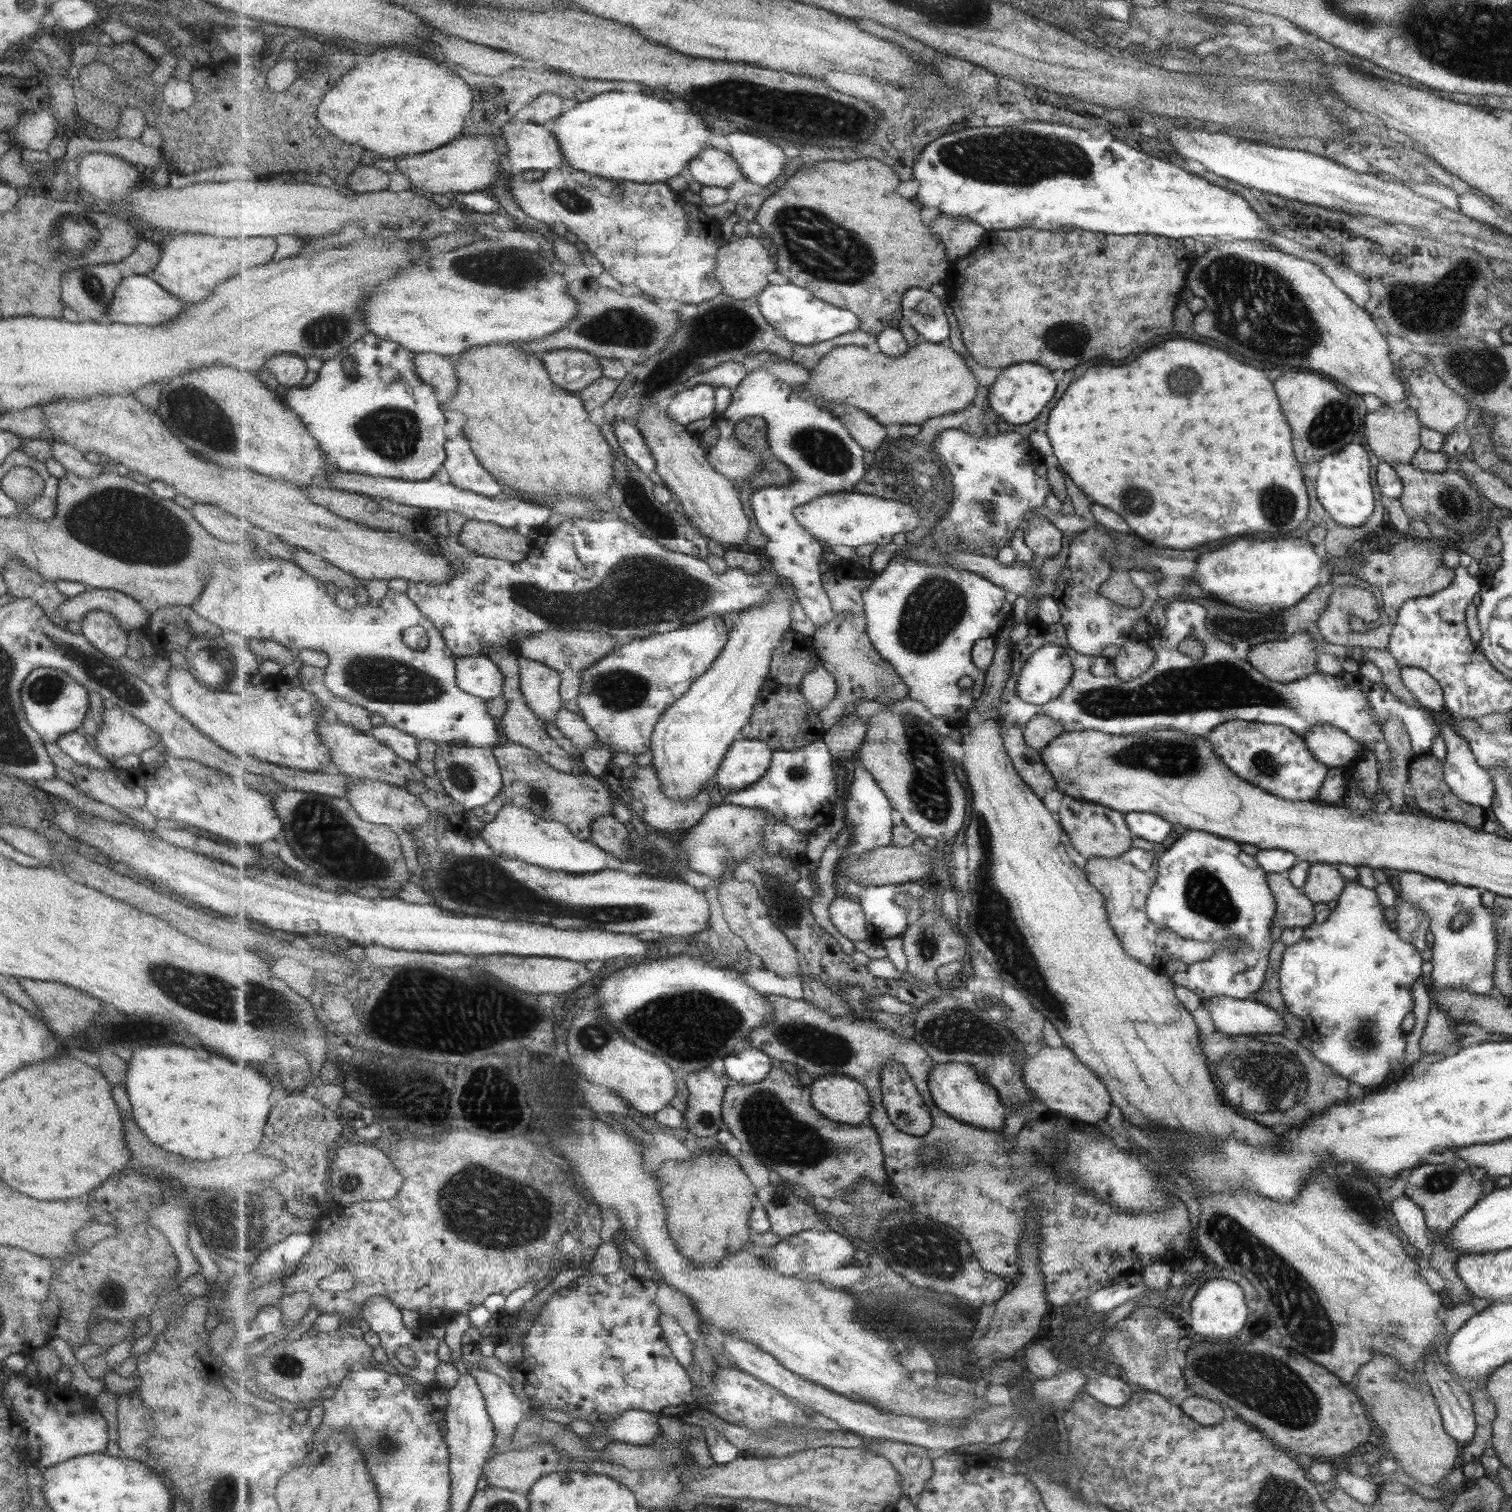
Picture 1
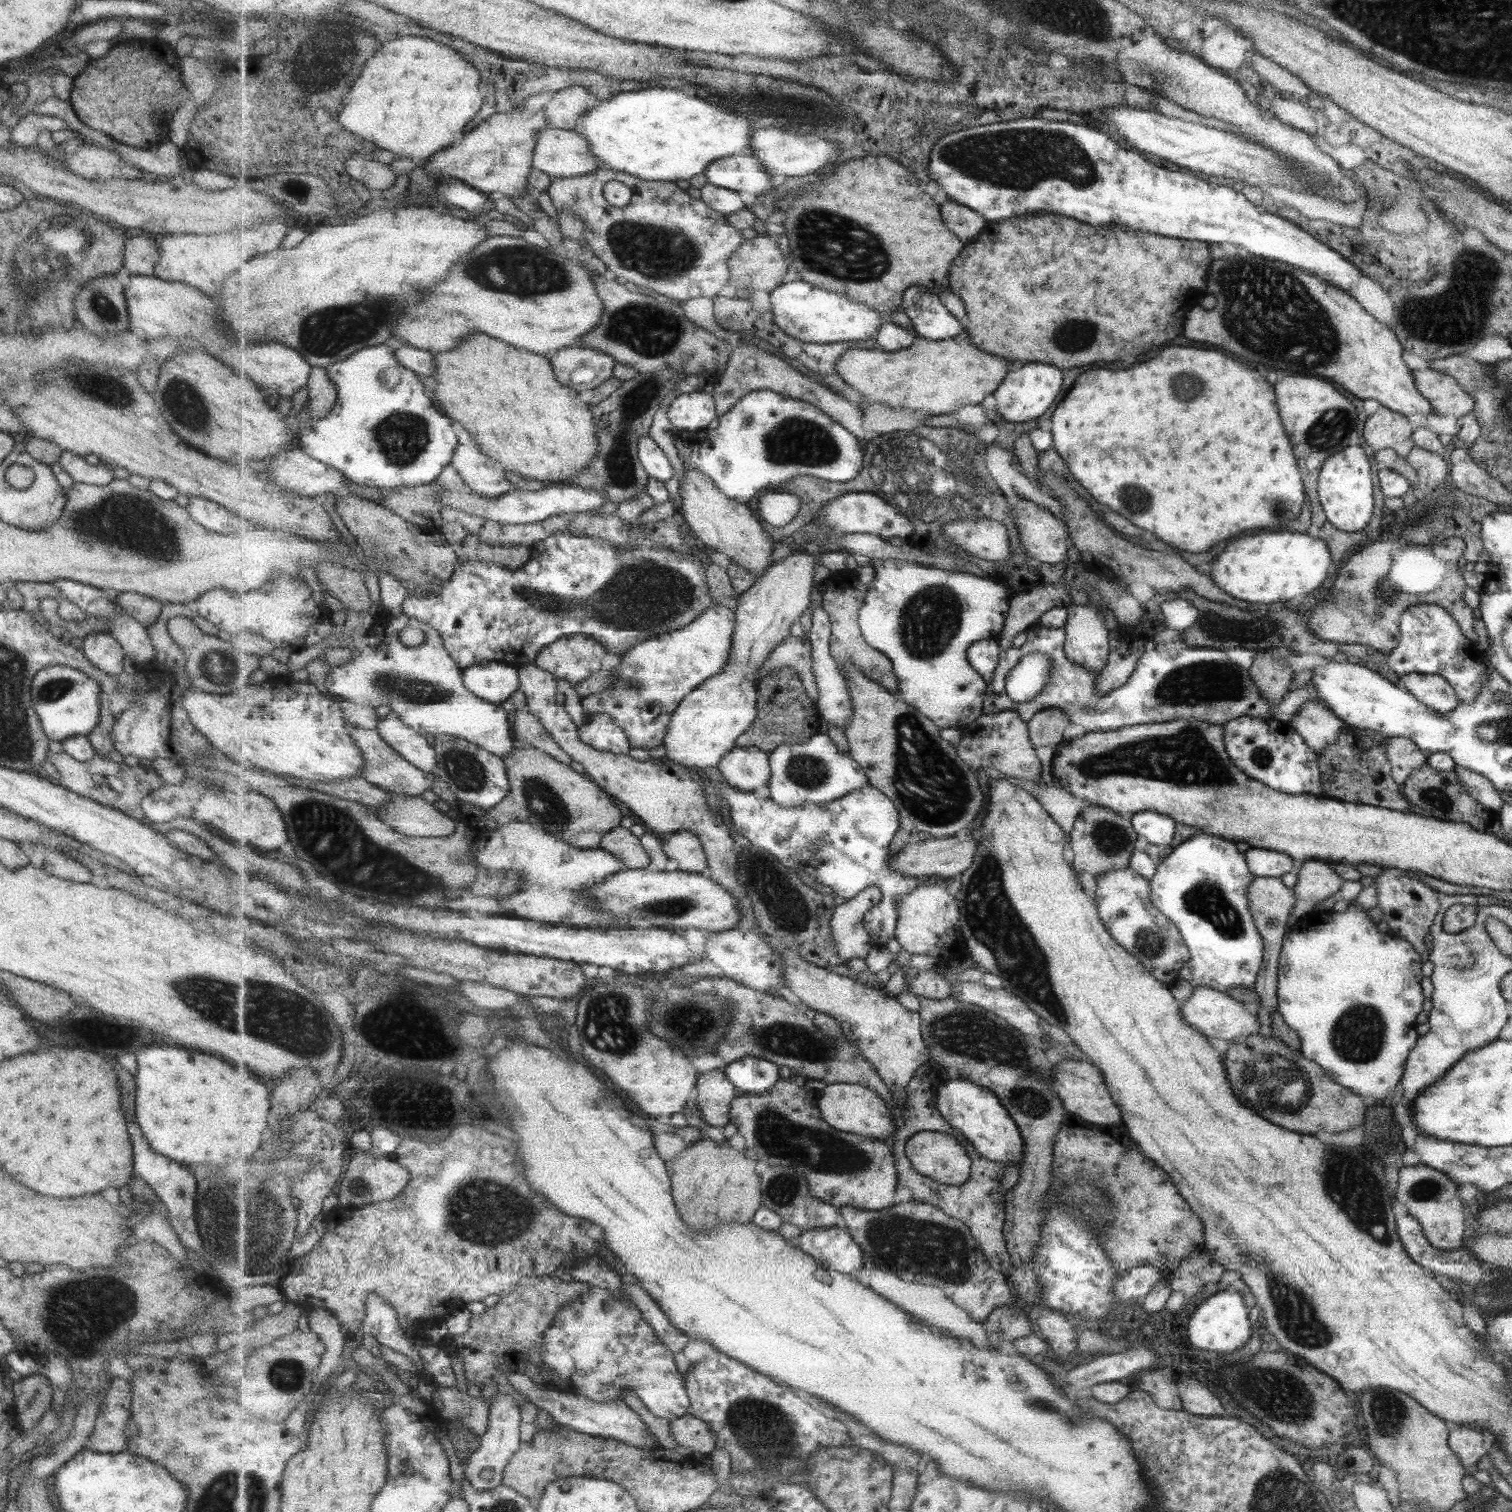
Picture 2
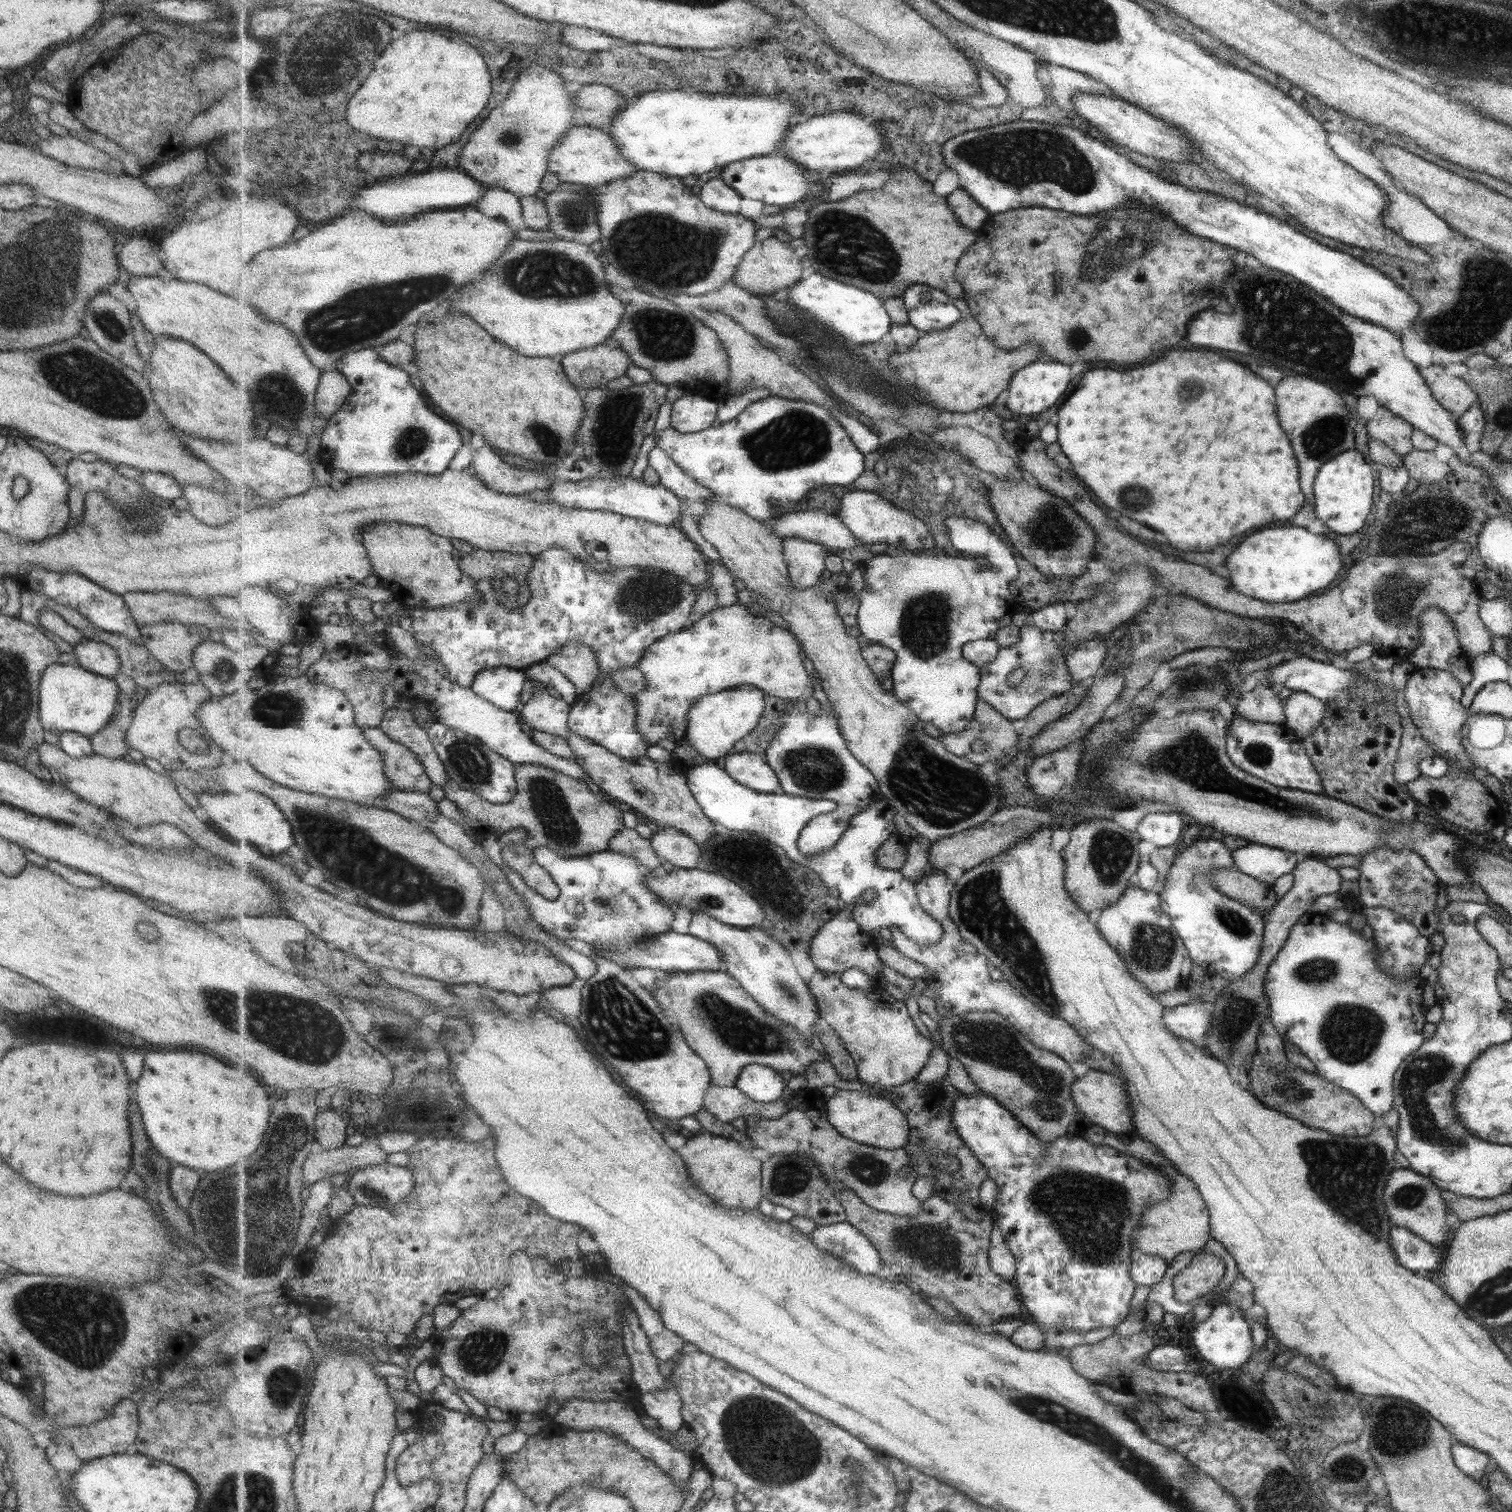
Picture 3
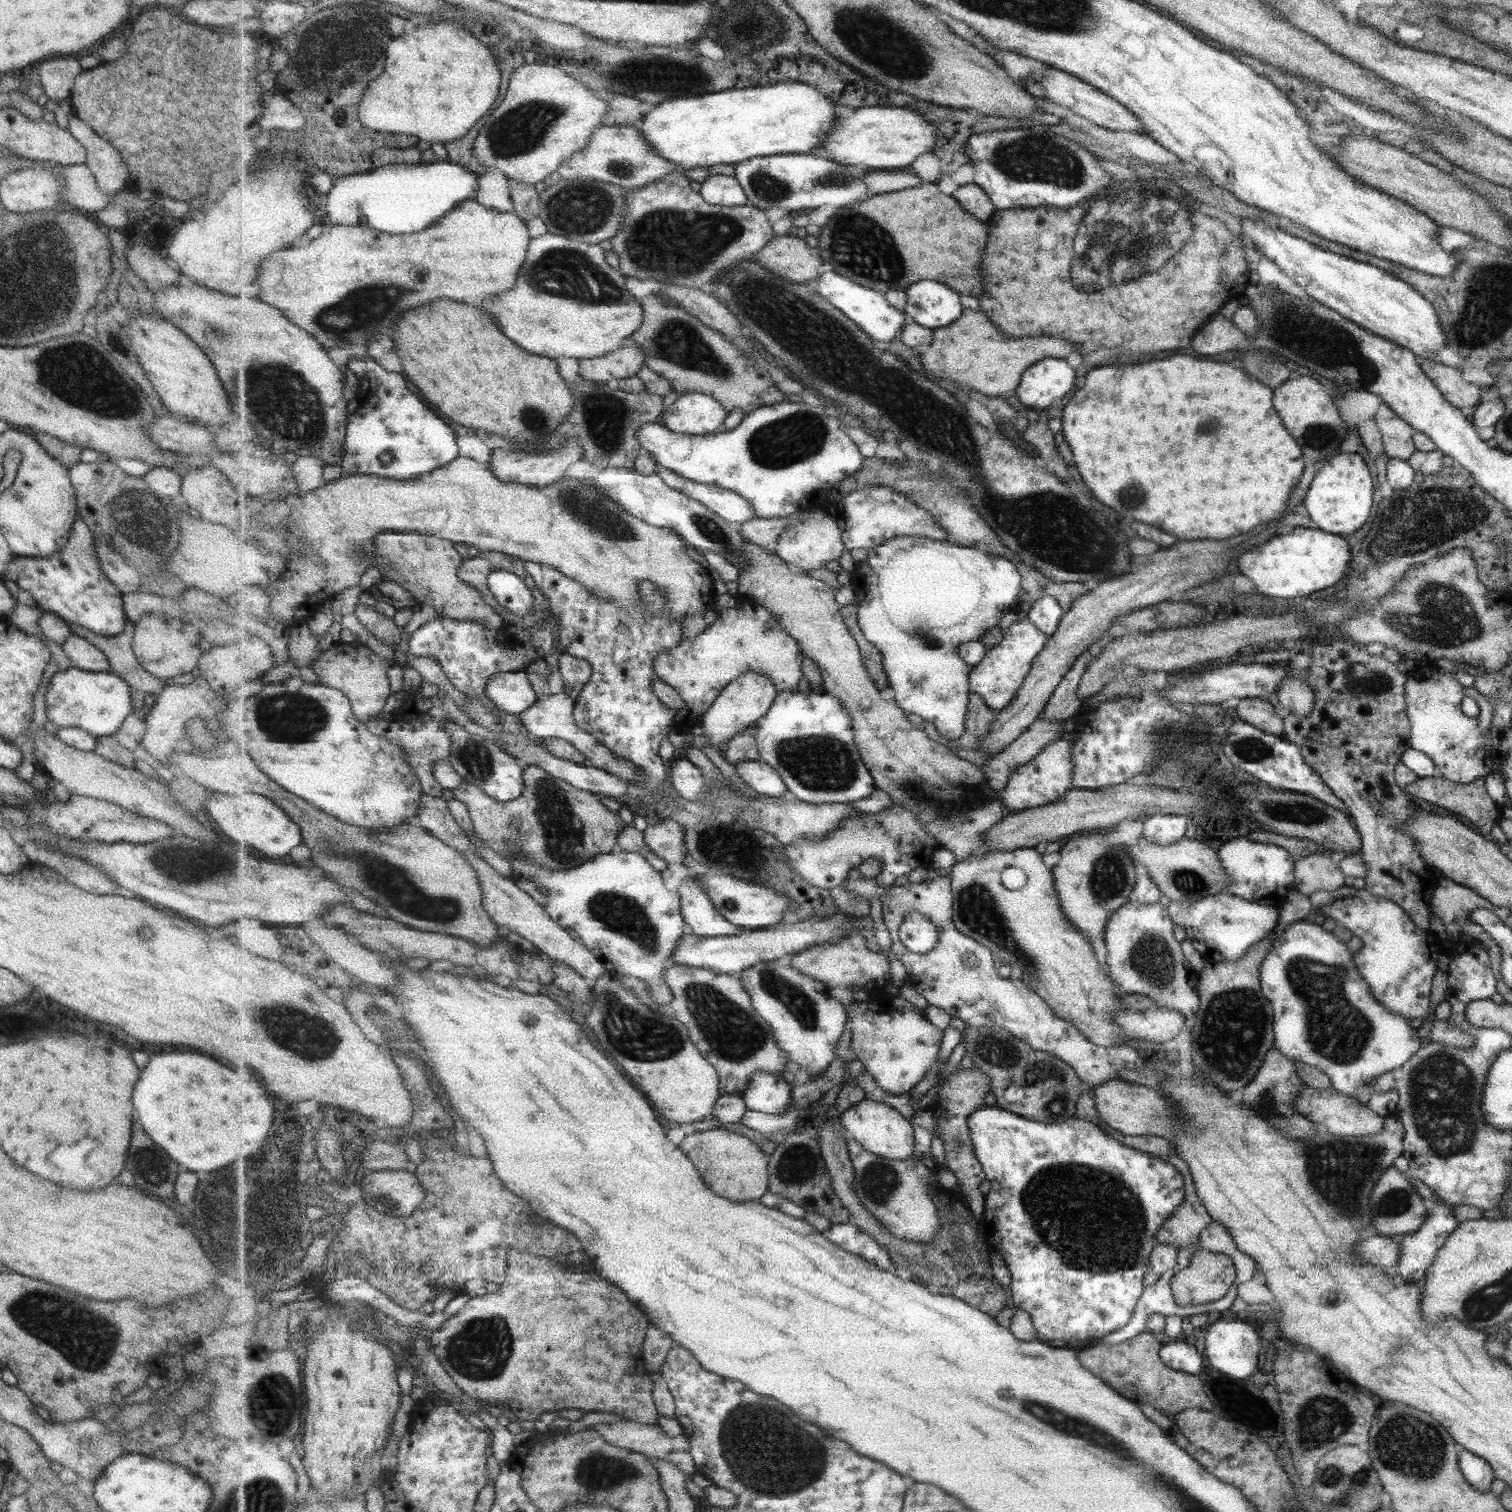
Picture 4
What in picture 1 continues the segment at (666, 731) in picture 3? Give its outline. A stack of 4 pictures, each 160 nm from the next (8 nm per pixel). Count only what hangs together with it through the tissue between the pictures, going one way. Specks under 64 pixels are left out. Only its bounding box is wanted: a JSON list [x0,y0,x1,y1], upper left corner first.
[577,615,839,756]

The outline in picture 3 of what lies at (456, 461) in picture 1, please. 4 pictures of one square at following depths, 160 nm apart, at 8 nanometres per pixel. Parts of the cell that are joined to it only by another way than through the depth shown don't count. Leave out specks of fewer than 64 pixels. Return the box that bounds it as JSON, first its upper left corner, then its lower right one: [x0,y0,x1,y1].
[470,445,553,494]

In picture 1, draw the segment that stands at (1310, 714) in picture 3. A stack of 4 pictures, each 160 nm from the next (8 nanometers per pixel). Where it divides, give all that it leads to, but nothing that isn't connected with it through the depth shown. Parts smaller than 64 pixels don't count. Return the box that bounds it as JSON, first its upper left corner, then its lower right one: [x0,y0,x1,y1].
[1304,724,1362,768]

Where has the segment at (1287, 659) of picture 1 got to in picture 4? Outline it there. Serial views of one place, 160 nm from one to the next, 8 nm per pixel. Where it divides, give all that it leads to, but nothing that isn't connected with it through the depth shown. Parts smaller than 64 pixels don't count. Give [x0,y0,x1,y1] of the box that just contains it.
[1233,697,1284,736]

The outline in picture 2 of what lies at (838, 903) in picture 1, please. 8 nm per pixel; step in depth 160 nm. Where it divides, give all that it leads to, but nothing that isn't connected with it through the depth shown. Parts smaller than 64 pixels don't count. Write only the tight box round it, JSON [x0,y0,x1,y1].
[830,887,882,961]

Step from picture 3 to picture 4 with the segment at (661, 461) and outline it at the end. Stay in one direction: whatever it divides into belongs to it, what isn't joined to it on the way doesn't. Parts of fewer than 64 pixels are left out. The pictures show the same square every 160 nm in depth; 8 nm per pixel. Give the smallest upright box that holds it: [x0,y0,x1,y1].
[656,466,755,525]

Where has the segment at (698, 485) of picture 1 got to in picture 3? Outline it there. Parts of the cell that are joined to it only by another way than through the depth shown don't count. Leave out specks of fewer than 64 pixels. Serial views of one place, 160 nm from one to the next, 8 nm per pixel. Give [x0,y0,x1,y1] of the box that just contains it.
[696,499,1001,842]

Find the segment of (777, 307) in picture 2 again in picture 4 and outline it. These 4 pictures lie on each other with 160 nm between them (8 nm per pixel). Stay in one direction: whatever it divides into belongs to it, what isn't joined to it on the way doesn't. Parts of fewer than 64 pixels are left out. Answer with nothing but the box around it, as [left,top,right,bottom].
[817,272,910,342]

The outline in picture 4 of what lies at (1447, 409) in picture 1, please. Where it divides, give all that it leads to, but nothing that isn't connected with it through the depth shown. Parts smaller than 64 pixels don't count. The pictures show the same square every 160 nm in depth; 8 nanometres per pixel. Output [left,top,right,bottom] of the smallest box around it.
[1420,362,1482,409]

